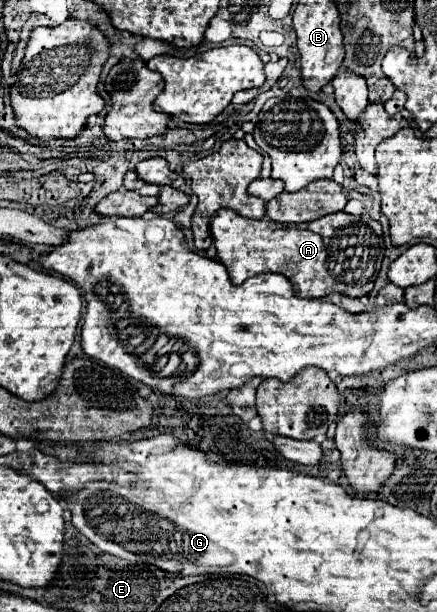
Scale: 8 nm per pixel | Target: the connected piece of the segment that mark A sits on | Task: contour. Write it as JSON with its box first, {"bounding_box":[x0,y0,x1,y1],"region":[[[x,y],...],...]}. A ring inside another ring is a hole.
{"bounding_box":[211,209,385,299],"region":[[[221,209],[211,221],[211,233],[213,233],[213,245],[217,249],[217,257],[225,265],[233,285],[241,285],[245,279],[255,277],[259,273],[281,273],[291,281],[295,293],[303,299],[321,299],[329,293],[341,293],[347,297],[369,295],[379,275],[383,253],[385,253],[383,231],[379,221],[373,221],[369,215],[347,215],[343,211],[331,213],[331,217],[321,217],[311,223],[303,223],[301,229],[301,227],[275,223],[269,219],[259,219],[259,221],[245,219],[231,209]]]}

